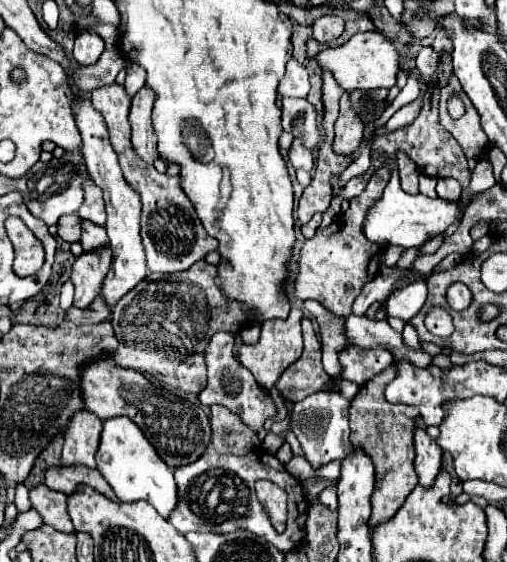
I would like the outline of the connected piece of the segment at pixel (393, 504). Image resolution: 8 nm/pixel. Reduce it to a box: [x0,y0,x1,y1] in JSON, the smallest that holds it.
[350,366,418,528]

